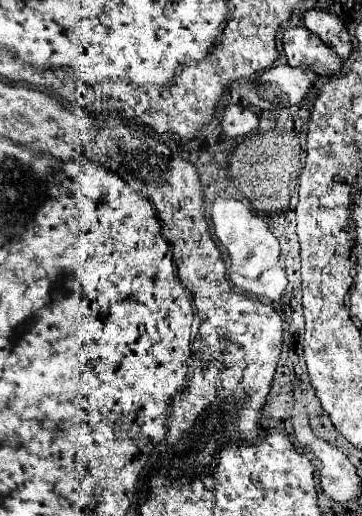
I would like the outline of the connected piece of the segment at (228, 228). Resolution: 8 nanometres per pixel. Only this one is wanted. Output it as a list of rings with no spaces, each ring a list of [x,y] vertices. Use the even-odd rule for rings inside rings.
[[[216,197],[210,211],[212,211],[210,215],[214,223],[214,233],[220,239],[220,243],[228,249],[230,263],[240,275],[254,279],[256,275],[260,275],[260,271],[266,271],[268,267],[274,267],[278,263],[282,251],[278,239],[274,237],[270,227],[248,205],[232,197]]]

